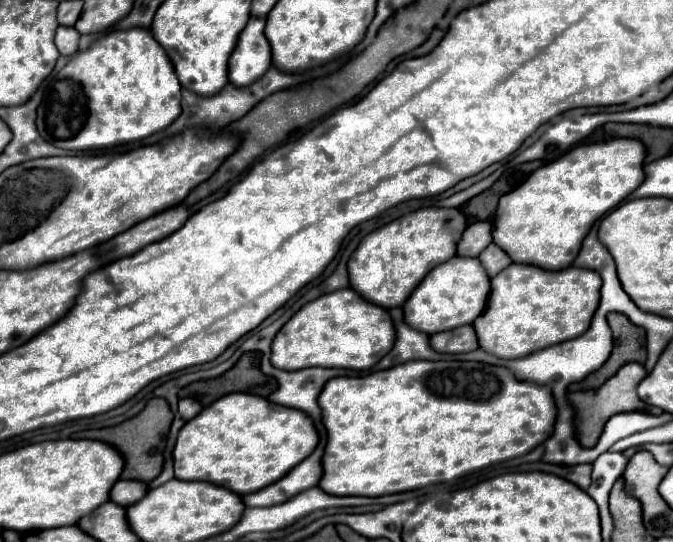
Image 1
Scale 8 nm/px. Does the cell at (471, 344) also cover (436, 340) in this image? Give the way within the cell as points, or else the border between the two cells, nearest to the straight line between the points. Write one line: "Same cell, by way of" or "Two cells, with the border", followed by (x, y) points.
Same cell, by way of (442, 339)

